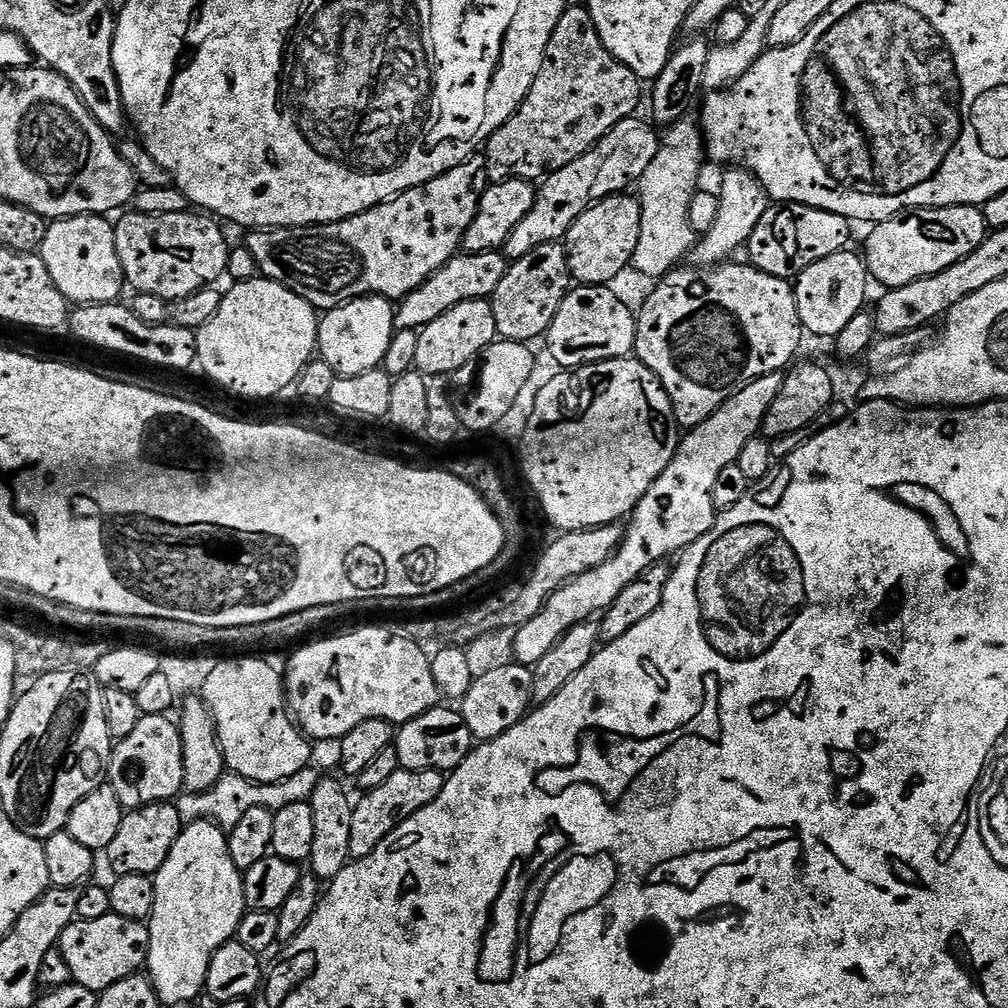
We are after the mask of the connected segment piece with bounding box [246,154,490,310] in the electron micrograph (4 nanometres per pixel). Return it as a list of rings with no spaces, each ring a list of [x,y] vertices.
[[[473,154],[458,166],[438,174],[438,178],[422,186],[414,186],[362,214],[351,216],[349,220],[340,220],[336,224],[314,224],[310,228],[252,230],[247,233],[246,246],[250,254],[254,254],[261,277],[294,290],[317,310],[336,308],[360,296],[385,296],[388,300],[399,302],[418,290],[422,282],[426,282],[461,251],[466,230],[470,230],[470,222],[474,222],[474,214],[478,214],[482,194],[489,183],[485,157]]]

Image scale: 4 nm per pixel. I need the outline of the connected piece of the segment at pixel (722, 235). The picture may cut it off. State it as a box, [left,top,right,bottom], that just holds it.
[690,166,770,266]

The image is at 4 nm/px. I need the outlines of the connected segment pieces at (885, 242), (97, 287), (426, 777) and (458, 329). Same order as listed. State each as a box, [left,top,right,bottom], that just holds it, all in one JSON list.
[[862,204,990,289],[38,216,126,305],[350,767,445,859],[415,300,498,378]]

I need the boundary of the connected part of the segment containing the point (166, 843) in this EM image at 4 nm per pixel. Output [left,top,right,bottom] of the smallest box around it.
[106,803,185,877]

